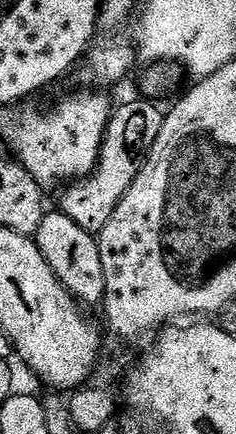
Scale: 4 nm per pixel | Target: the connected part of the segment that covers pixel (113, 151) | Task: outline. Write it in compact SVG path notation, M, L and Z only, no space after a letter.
M136 99L126 105L118 104L109 116L109 126L105 131L105 138L101 144L101 154L97 166L90 177L82 177L68 187L62 188L60 212L67 215L67 219L79 223L83 231L100 235L103 227L107 227L111 215L115 215L115 207L127 195L131 183L139 175L141 166L145 163L145 156L151 151L155 139L159 139L159 131L165 122L165 113L157 110L152 100Z

